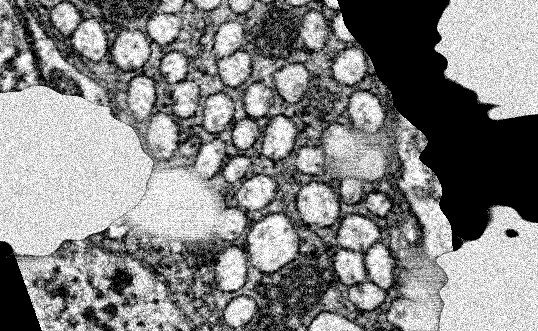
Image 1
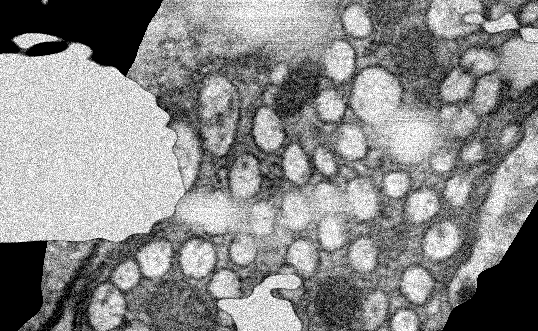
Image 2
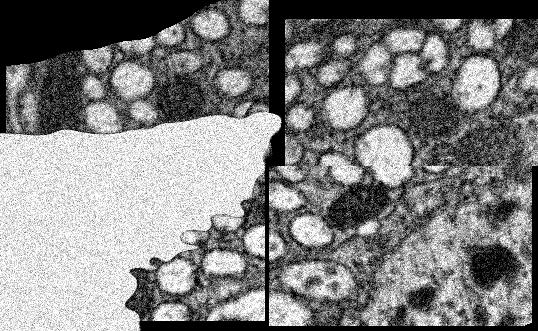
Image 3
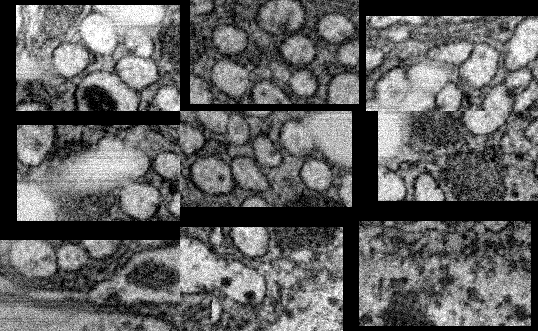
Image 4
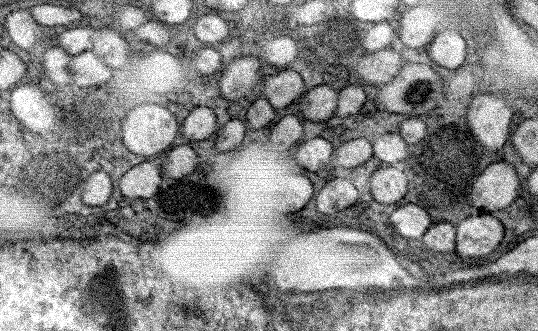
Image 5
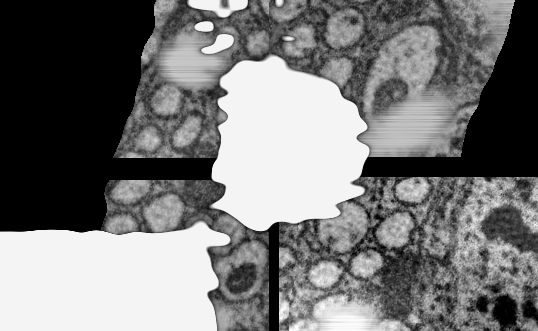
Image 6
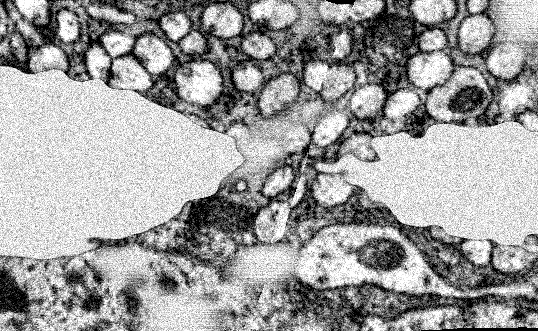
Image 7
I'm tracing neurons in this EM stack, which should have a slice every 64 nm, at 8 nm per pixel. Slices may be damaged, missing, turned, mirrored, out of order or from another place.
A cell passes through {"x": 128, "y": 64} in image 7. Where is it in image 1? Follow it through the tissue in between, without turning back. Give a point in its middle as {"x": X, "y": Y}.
{"x": 348, "y": 264}

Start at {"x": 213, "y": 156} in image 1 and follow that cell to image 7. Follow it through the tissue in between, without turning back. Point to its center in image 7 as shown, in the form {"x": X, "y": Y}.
{"x": 280, "y": 180}

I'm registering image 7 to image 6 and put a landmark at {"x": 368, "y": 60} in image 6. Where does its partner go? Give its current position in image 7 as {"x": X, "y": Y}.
{"x": 355, "y": 220}

